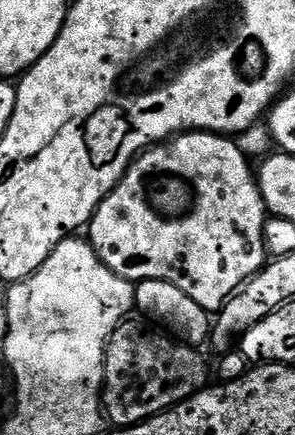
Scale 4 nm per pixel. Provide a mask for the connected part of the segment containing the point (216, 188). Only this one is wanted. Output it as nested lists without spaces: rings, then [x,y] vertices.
[[[189,132],[175,135],[155,146],[148,147],[135,162],[129,166],[128,171],[122,176],[120,183],[114,187],[102,200],[96,209],[96,215],[86,227],[87,237],[96,249],[96,254],[104,261],[106,268],[110,268],[118,276],[122,276],[130,283],[145,282],[146,280],[162,280],[174,284],[174,288],[182,288],[194,304],[209,312],[219,311],[220,307],[244,285],[253,278],[257,272],[266,265],[266,251],[264,249],[264,223],[266,221],[266,207],[264,197],[260,191],[254,166],[241,150],[236,147],[231,137],[222,134],[207,132]]]

